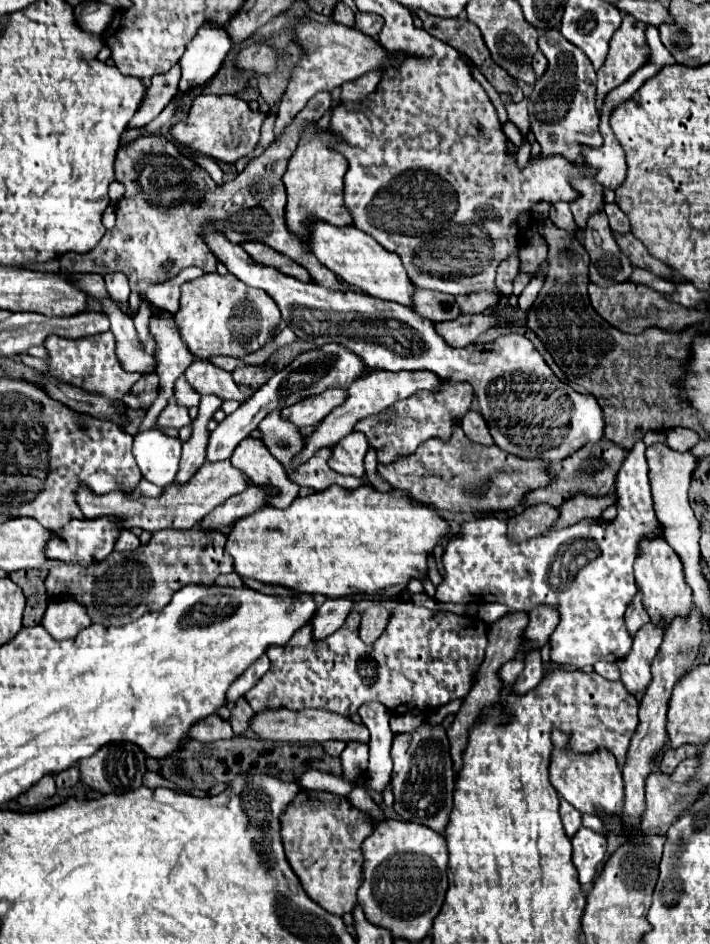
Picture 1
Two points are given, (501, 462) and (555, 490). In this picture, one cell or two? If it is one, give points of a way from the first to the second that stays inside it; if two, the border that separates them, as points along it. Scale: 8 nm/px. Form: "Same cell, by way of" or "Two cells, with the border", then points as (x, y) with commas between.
Two cells, with the border (523, 507), (522, 499), (526, 496), (526, 493), (543, 487), (549, 482), (546, 463)

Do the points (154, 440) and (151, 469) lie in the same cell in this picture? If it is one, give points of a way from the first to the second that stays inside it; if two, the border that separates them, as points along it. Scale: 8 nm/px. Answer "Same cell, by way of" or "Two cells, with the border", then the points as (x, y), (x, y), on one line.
Same cell, by way of (155, 455)

